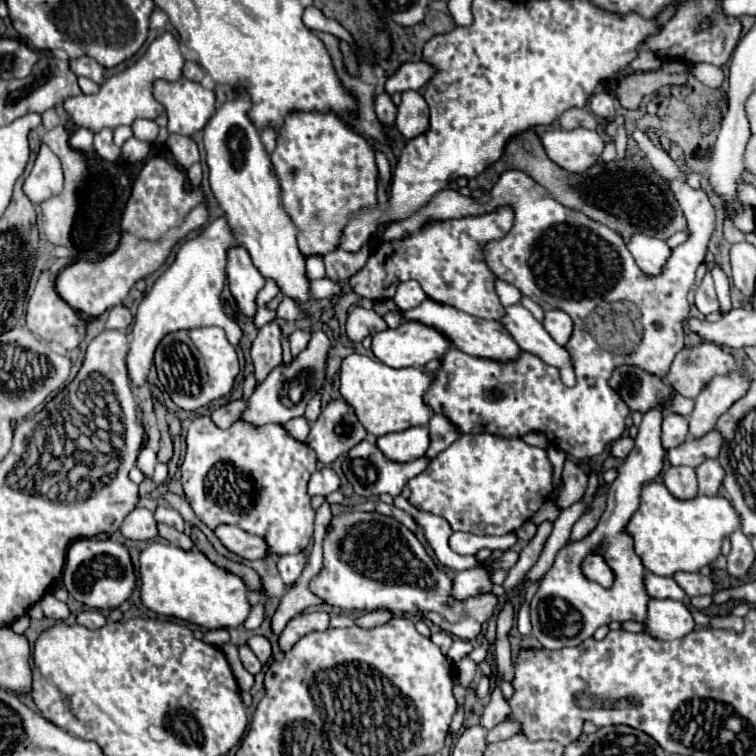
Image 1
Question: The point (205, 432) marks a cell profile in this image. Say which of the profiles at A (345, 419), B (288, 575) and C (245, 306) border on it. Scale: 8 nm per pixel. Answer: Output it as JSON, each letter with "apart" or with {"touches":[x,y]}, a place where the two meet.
{"A":{"touches":[314,451]},"B":{"touches":[290,553]},"C":"apart"}

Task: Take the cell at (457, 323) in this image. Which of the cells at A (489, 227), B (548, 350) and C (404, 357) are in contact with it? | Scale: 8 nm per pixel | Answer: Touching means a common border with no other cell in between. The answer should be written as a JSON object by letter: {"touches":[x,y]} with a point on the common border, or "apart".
{"A":{"touches":[461,309]},"B":{"touches":[510,335]},"C":{"touches":[431,328]}}

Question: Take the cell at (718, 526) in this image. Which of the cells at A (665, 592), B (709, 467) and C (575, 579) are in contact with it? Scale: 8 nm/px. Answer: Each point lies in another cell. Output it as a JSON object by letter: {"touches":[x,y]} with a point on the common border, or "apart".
{"A":{"touches":[657,574]},"B":{"touches":[708,495]},"C":{"touches":[629,521]}}

